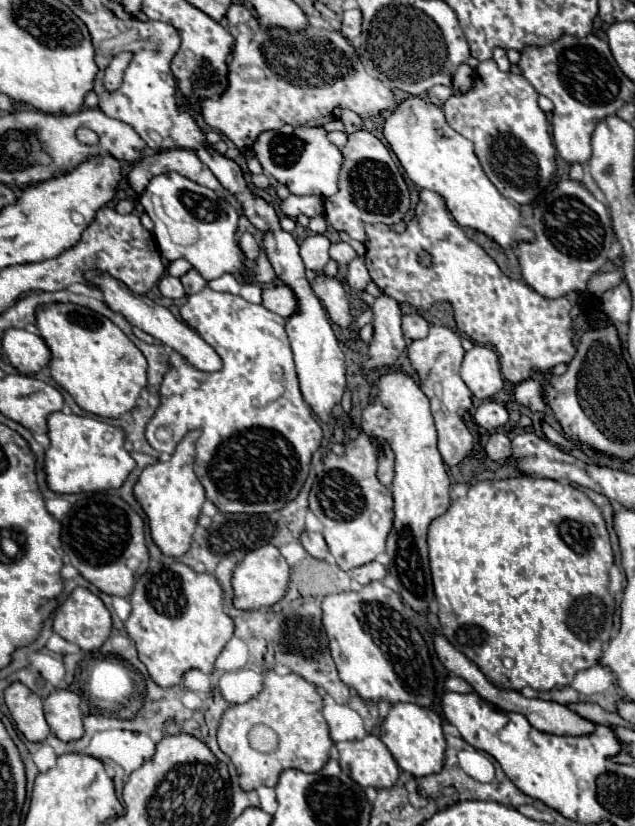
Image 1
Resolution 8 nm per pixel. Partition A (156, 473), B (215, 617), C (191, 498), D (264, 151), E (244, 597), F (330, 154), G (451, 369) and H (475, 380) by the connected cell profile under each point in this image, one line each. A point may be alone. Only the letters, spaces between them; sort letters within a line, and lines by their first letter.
A C
B
D F
E
G
H

